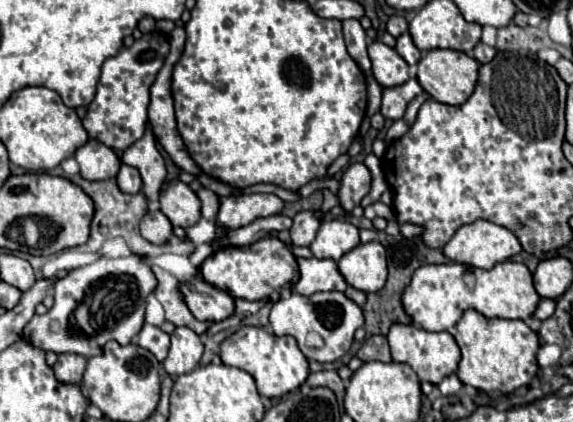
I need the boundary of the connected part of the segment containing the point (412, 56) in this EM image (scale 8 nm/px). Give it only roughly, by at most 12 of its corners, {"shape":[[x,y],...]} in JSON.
{"shape":[[409,33],[397,39],[397,53],[415,71],[421,51]]}

